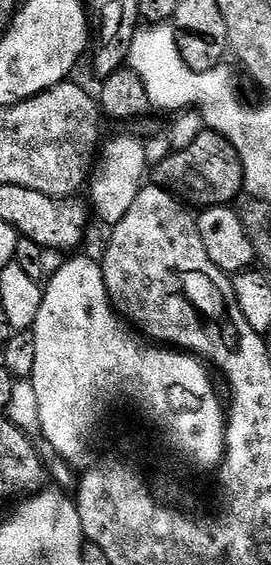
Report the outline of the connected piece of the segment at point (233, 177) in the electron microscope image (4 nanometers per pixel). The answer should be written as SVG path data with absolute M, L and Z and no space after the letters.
M205 129L197 135L196 141L193 141L188 149L173 151L170 154L159 167L164 179L162 182L171 189L183 185L188 189L188 195L199 203L198 206L226 206L234 202L233 199L244 188L244 169L239 151L218 131Z

